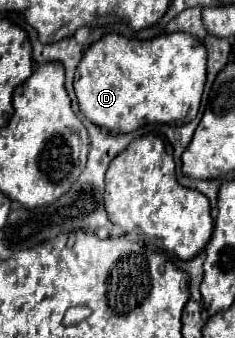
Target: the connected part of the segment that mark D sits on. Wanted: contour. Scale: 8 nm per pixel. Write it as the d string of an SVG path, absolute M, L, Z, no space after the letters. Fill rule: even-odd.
M110 33L84 51L74 75L74 91L86 119L116 133L132 133L148 123L186 125L200 107L204 65L206 47L188 33L164 33L150 41Z

